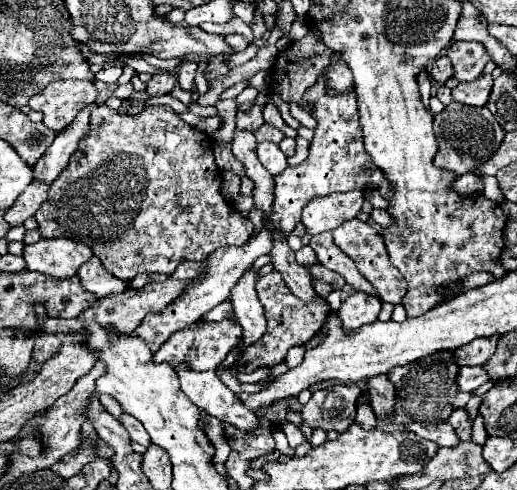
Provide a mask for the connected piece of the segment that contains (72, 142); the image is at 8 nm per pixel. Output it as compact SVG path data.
M90 104L90 108L84 108L74 118L74 122L56 136L56 140L52 142L52 146L46 150L46 156L42 156L42 160L38 160L38 164L34 166L34 182L52 184L58 178L58 174L62 172L62 168L66 168L72 152L76 150L78 140L82 136L86 136L90 112L94 108L96 108L94 104Z

